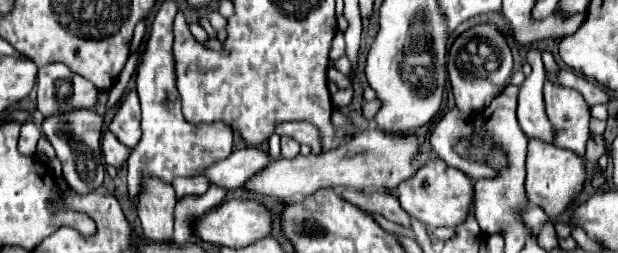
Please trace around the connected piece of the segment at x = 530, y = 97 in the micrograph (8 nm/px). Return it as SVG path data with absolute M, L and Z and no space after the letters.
M540 49L529 50L527 62L532 72L520 86L518 122L528 138L542 138L546 142L552 142L550 124L546 124L546 114L542 108L542 84L544 84L542 51Z

